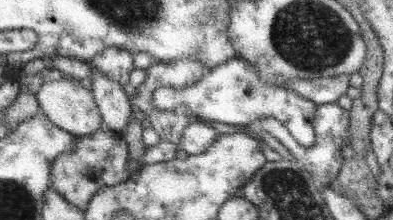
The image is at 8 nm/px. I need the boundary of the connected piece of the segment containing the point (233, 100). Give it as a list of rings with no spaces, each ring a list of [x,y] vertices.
[[[230,58],[213,66],[192,86],[180,89],[159,86],[151,93],[150,103],[153,112],[169,111],[182,105],[190,109],[198,120],[207,123],[214,121],[243,126],[259,120],[280,121],[298,144],[306,148],[314,144],[313,118],[316,104],[300,98],[293,90],[262,82],[255,70],[242,58]]]

